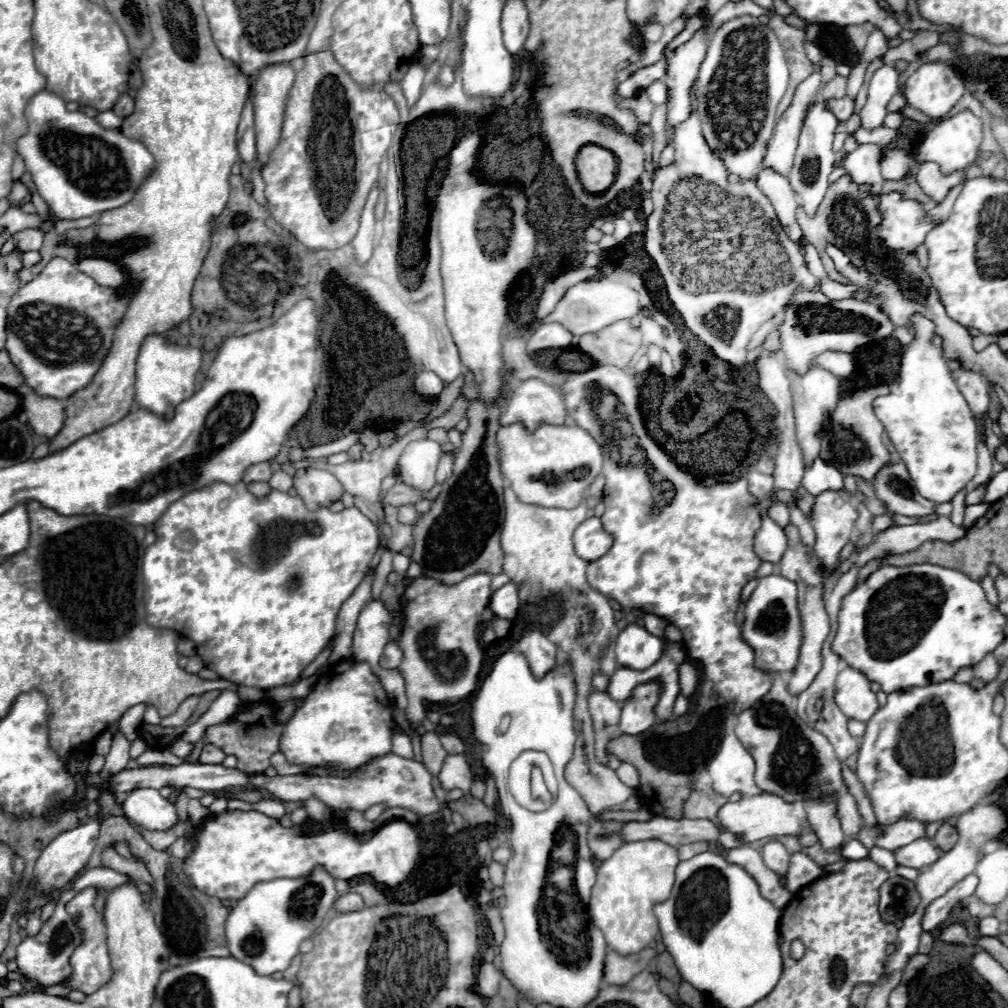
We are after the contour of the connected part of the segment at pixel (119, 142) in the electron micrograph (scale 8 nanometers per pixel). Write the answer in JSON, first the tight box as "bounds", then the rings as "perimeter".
{"bounds":[16,91,154,221],"perimeter":[[[40,91],[36,97],[32,97],[24,115],[28,133],[16,141],[16,151],[24,159],[26,171],[30,173],[38,195],[48,203],[56,221],[94,217],[128,203],[148,173],[154,169],[154,157],[142,143],[124,137],[120,131],[100,127],[98,121],[84,115],[82,111],[68,111],[66,101],[52,91]]]}

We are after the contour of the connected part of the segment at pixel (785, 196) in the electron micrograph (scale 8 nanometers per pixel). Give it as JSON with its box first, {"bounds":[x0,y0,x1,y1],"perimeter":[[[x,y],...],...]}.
{"bounds":[756,169,806,255],"perimeter":[[[762,169],[756,185],[772,201],[782,229],[788,233],[788,237],[798,245],[800,253],[804,255],[806,247],[802,245],[802,229],[796,221],[796,209],[800,207],[800,197],[792,191],[788,179],[770,169]]]}

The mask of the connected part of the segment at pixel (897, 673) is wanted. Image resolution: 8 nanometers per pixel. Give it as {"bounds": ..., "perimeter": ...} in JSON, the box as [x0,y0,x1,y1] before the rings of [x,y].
{"bounds":[832,563,1006,693],"perimeter":[[[928,563],[880,567],[844,597],[832,649],[844,657],[850,667],[864,673],[870,681],[880,683],[884,693],[892,693],[916,685],[946,681],[960,669],[974,667],[986,653],[994,651],[1004,641],[1004,625],[1006,617],[998,611],[998,607],[992,607],[986,601],[982,585],[960,571]]]}

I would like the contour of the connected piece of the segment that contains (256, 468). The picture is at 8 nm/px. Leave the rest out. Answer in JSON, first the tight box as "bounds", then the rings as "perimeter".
{"bounds":[244,463,272,483],"perimeter":[[[258,463],[252,465],[246,475],[244,475],[244,483],[252,483],[252,481],[268,481],[272,477],[272,469],[270,463]]]}

